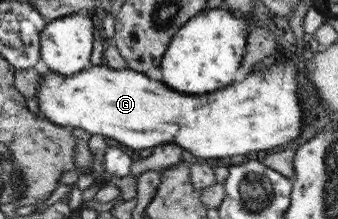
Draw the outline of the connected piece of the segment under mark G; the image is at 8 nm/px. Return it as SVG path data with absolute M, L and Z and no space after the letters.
M271 61L267 68L251 70L241 82L200 95L177 92L161 81L128 67L112 69L108 65L99 64L69 76L52 71L43 74L36 96L43 116L53 124L81 127L91 135L101 134L113 138L133 150L153 148L167 142L177 144L199 158L227 158L259 150L282 149L293 142L301 134L304 122L299 95L301 88L303 84L299 82L299 72L291 61L277 64Z

